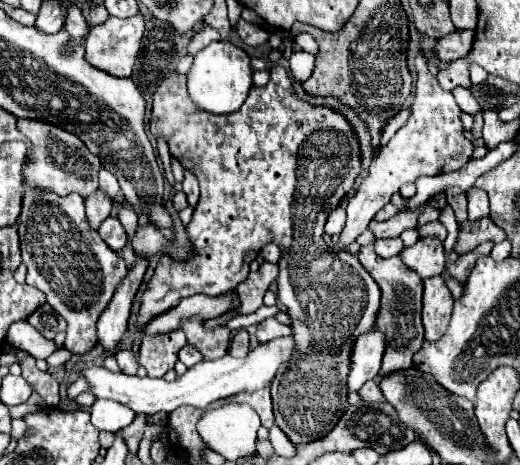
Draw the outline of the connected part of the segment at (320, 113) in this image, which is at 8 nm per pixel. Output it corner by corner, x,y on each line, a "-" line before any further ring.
276,64
270,68
270,80
266,86
258,88
258,86
252,86
250,88
250,94
246,98
246,102
242,104
240,110
232,112
232,114
210,114
210,112
204,112
202,108
198,108
190,96
188,96
188,88
186,88
186,76
184,74
178,74
178,72
172,72
166,80
162,80
162,84
156,88
154,92
154,100
152,100
152,116
150,116
150,132
152,136
156,138
164,138
168,142
168,148
170,148
170,156
176,158
190,174
194,174
200,182
200,200
198,200
198,206
194,208
194,214
192,214
192,220
190,224
186,226
186,234
188,234
188,240
192,244
192,250
194,254
186,260
172,260
168,254
162,254
160,256
160,262
154,270
154,276
152,280
146,284
146,290
140,298
140,310
136,314
136,324
138,324
138,330
142,330
150,320
154,320
156,316
164,314
166,310
174,308
176,304
180,304
182,298
188,298
188,296
194,296
194,294
206,294
206,296
220,296
220,294
226,294
230,290
234,290
240,282
244,282
248,278
250,268
250,260
256,258
258,250
264,248
268,242
276,242
280,246
280,260
278,260
278,266
280,266
280,274
278,274
278,296
280,296
280,302
288,308
288,316
292,320
292,330
294,330
294,352
292,352
292,358
282,364
272,380
272,402
274,402
274,418
276,418
276,426
288,436
288,440
292,440
292,444
308,444
308,442
314,442
314,440
320,440
322,436
326,436
336,424
338,420
342,418
342,414
346,412
348,408
348,372
350,372
350,356
352,356
352,348
354,348
354,342
358,336
370,332
374,328
374,320
376,320
376,314
378,314
378,308
380,308
380,288
378,284
374,282
374,278
364,270
364,266
358,262
356,256
348,254
348,252
342,252
342,254
336,254
336,252
330,252
326,242
322,240
322,234
324,234
324,224
326,224
326,218
328,214
340,206
340,200
348,196
352,184
354,184
354,178
360,174
360,156
358,156
358,140
356,140
356,134
352,130
352,126
346,122
346,118
330,108
312,108
310,104
306,104
304,100
300,100
290,84
290,76
286,72
284,66

